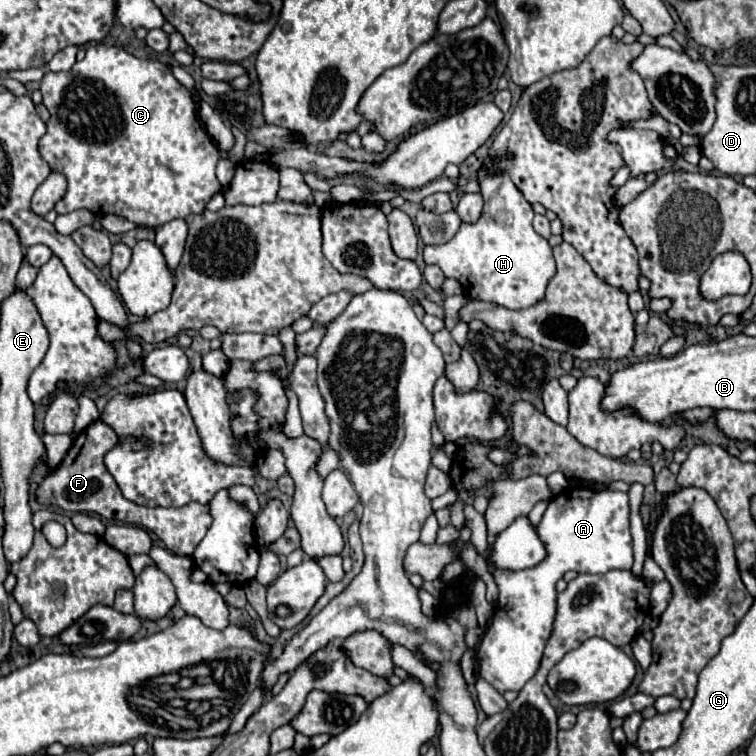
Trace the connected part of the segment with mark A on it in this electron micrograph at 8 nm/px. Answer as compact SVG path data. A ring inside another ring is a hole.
M591 488L563 490L549 502L543 520L539 522L539 536L545 542L549 556L539 566L529 570L493 572L499 586L499 600L495 604L493 624L483 634L483 642L477 650L477 662L479 676L485 678L497 692L519 692L539 670L543 648L551 636L557 612L555 584L565 572L575 570L579 574L603 574L615 568L631 570L633 540L629 516L631 506L627 492L597 492Z

